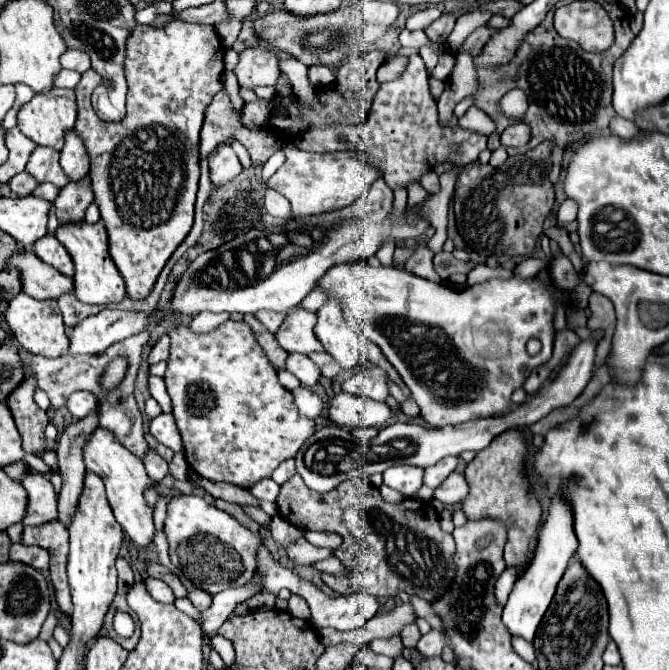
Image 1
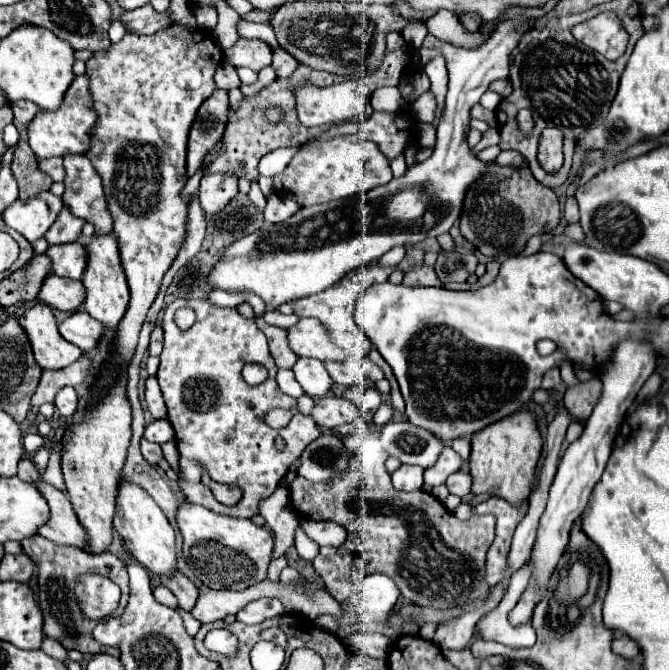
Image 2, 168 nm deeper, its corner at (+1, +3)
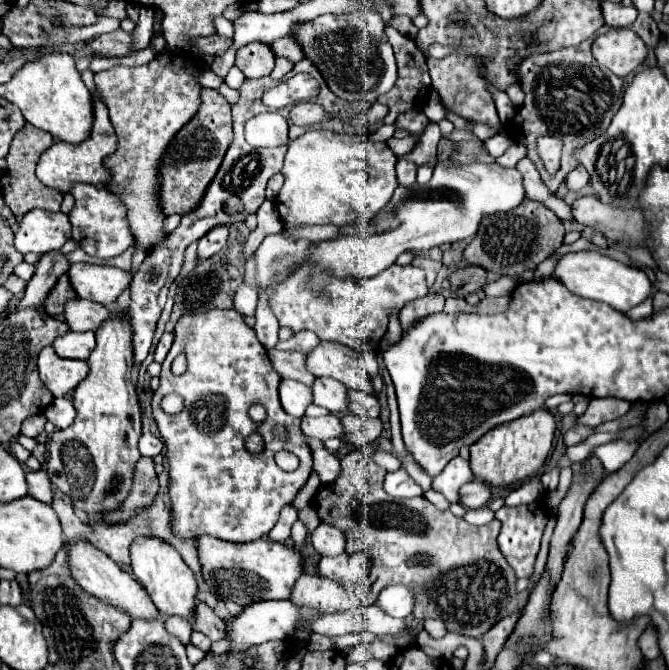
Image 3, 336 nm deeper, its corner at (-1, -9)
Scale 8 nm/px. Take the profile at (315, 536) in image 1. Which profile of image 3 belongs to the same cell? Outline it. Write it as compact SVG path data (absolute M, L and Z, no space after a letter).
M319 524L317 530L311 534L311 542L321 556L337 556L345 552L345 536L329 524Z

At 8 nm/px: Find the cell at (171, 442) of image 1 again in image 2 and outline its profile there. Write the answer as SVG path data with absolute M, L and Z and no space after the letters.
M155 420L149 426L145 426L145 434L147 440L163 444L174 439L174 430L167 420Z

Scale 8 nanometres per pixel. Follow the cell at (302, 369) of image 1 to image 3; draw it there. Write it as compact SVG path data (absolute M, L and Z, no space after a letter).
M315 378L313 386L313 404L327 408L331 414L347 410L347 388L333 378Z

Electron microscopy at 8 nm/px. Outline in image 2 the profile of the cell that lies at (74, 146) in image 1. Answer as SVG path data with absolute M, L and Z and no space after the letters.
M67 156L65 160L65 194L63 204L73 216L95 226L95 234L111 234L113 216L107 208L101 176L85 156Z

